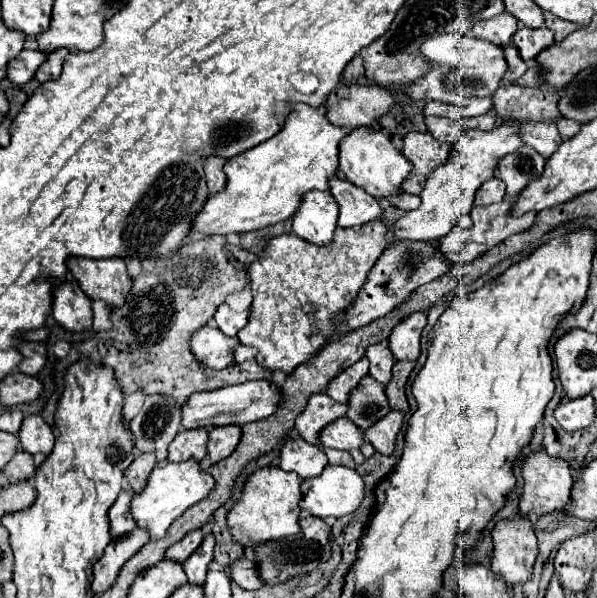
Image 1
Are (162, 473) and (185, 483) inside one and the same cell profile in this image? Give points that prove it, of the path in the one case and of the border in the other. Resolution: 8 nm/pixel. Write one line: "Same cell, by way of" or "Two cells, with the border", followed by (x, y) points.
Same cell, by way of (174, 480)

